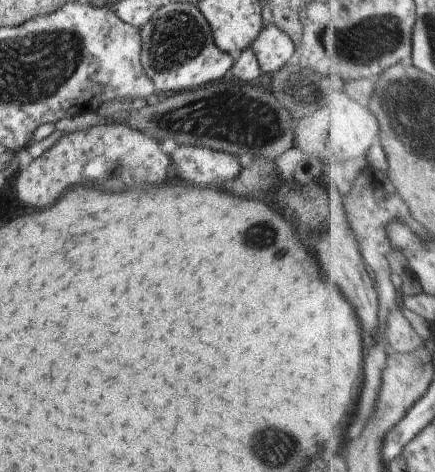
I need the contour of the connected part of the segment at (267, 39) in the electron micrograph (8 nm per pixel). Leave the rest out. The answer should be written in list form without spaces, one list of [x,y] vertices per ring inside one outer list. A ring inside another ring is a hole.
[[[274,24],[262,28],[250,43],[259,72],[271,74],[286,62],[295,60],[295,48],[289,36]]]

